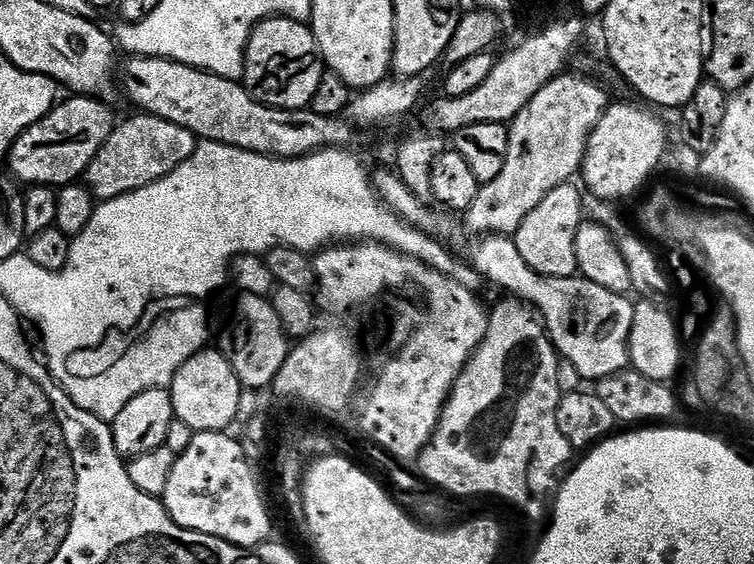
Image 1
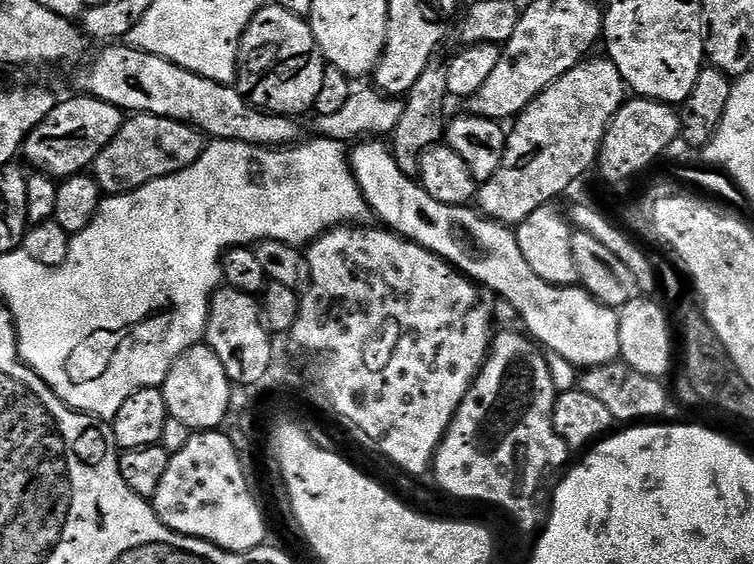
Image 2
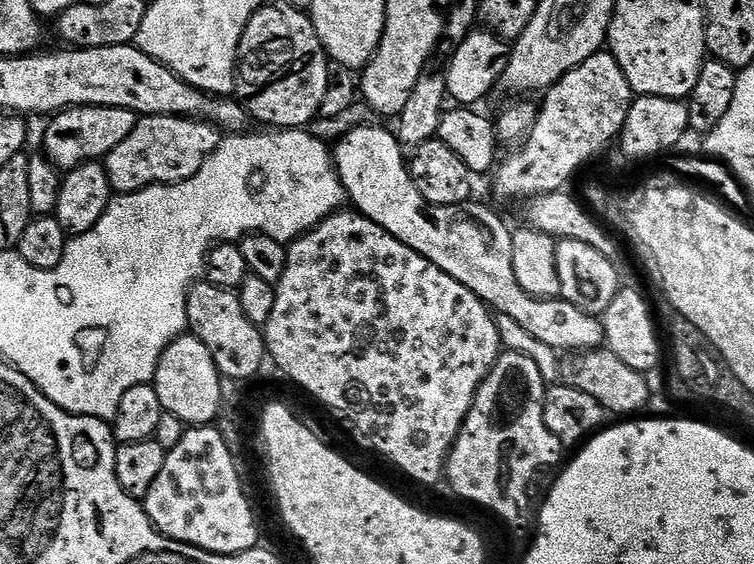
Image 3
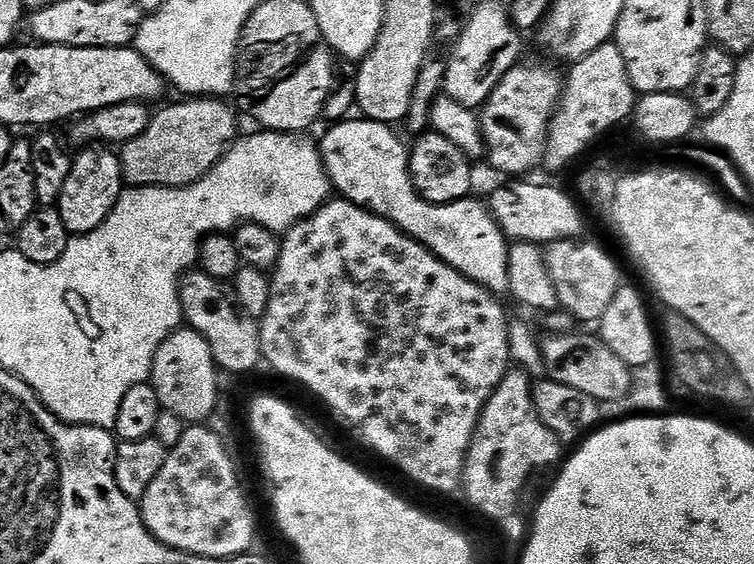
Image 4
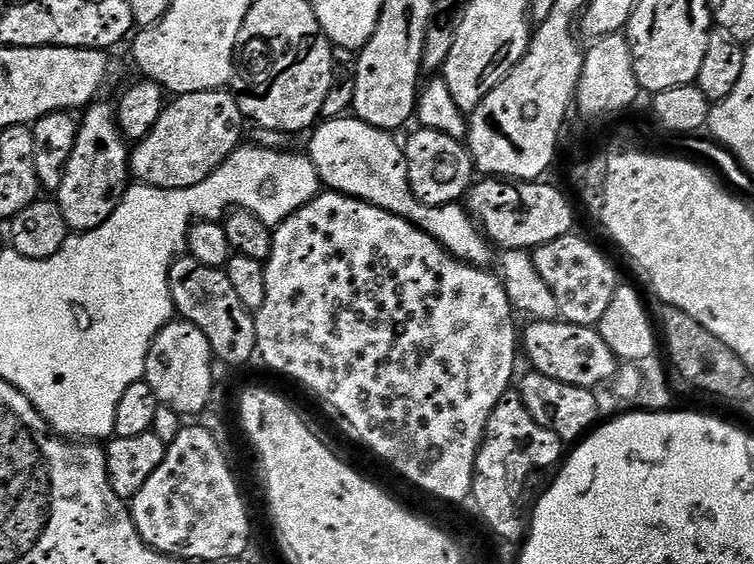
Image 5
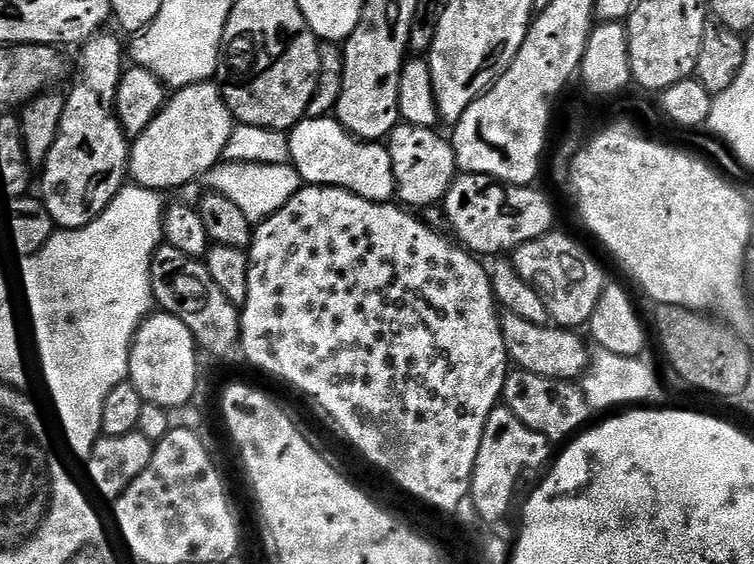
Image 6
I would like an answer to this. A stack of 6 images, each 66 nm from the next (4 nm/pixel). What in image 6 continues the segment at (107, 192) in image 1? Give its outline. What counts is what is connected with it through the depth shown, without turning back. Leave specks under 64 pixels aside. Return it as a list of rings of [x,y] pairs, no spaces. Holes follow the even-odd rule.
[[[209,82],[197,87],[180,88],[177,96],[167,103],[156,119],[143,129],[140,136],[140,145],[137,143],[134,148],[134,159],[130,164],[130,176],[141,188],[149,188],[151,192],[169,194],[175,188],[184,188],[195,180],[200,180],[208,171],[215,169],[225,159],[227,144],[234,134],[238,121],[232,105],[215,88],[216,84]]]

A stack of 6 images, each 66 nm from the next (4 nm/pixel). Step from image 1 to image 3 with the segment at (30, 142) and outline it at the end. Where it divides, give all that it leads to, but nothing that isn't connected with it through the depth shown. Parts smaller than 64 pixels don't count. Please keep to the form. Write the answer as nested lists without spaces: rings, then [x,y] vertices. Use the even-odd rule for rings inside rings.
[[[66,108],[49,119],[52,121],[44,132],[42,152],[60,170],[71,170],[85,162],[99,161],[102,154],[114,150],[118,142],[123,142],[129,136],[137,119],[137,113],[125,108]]]

